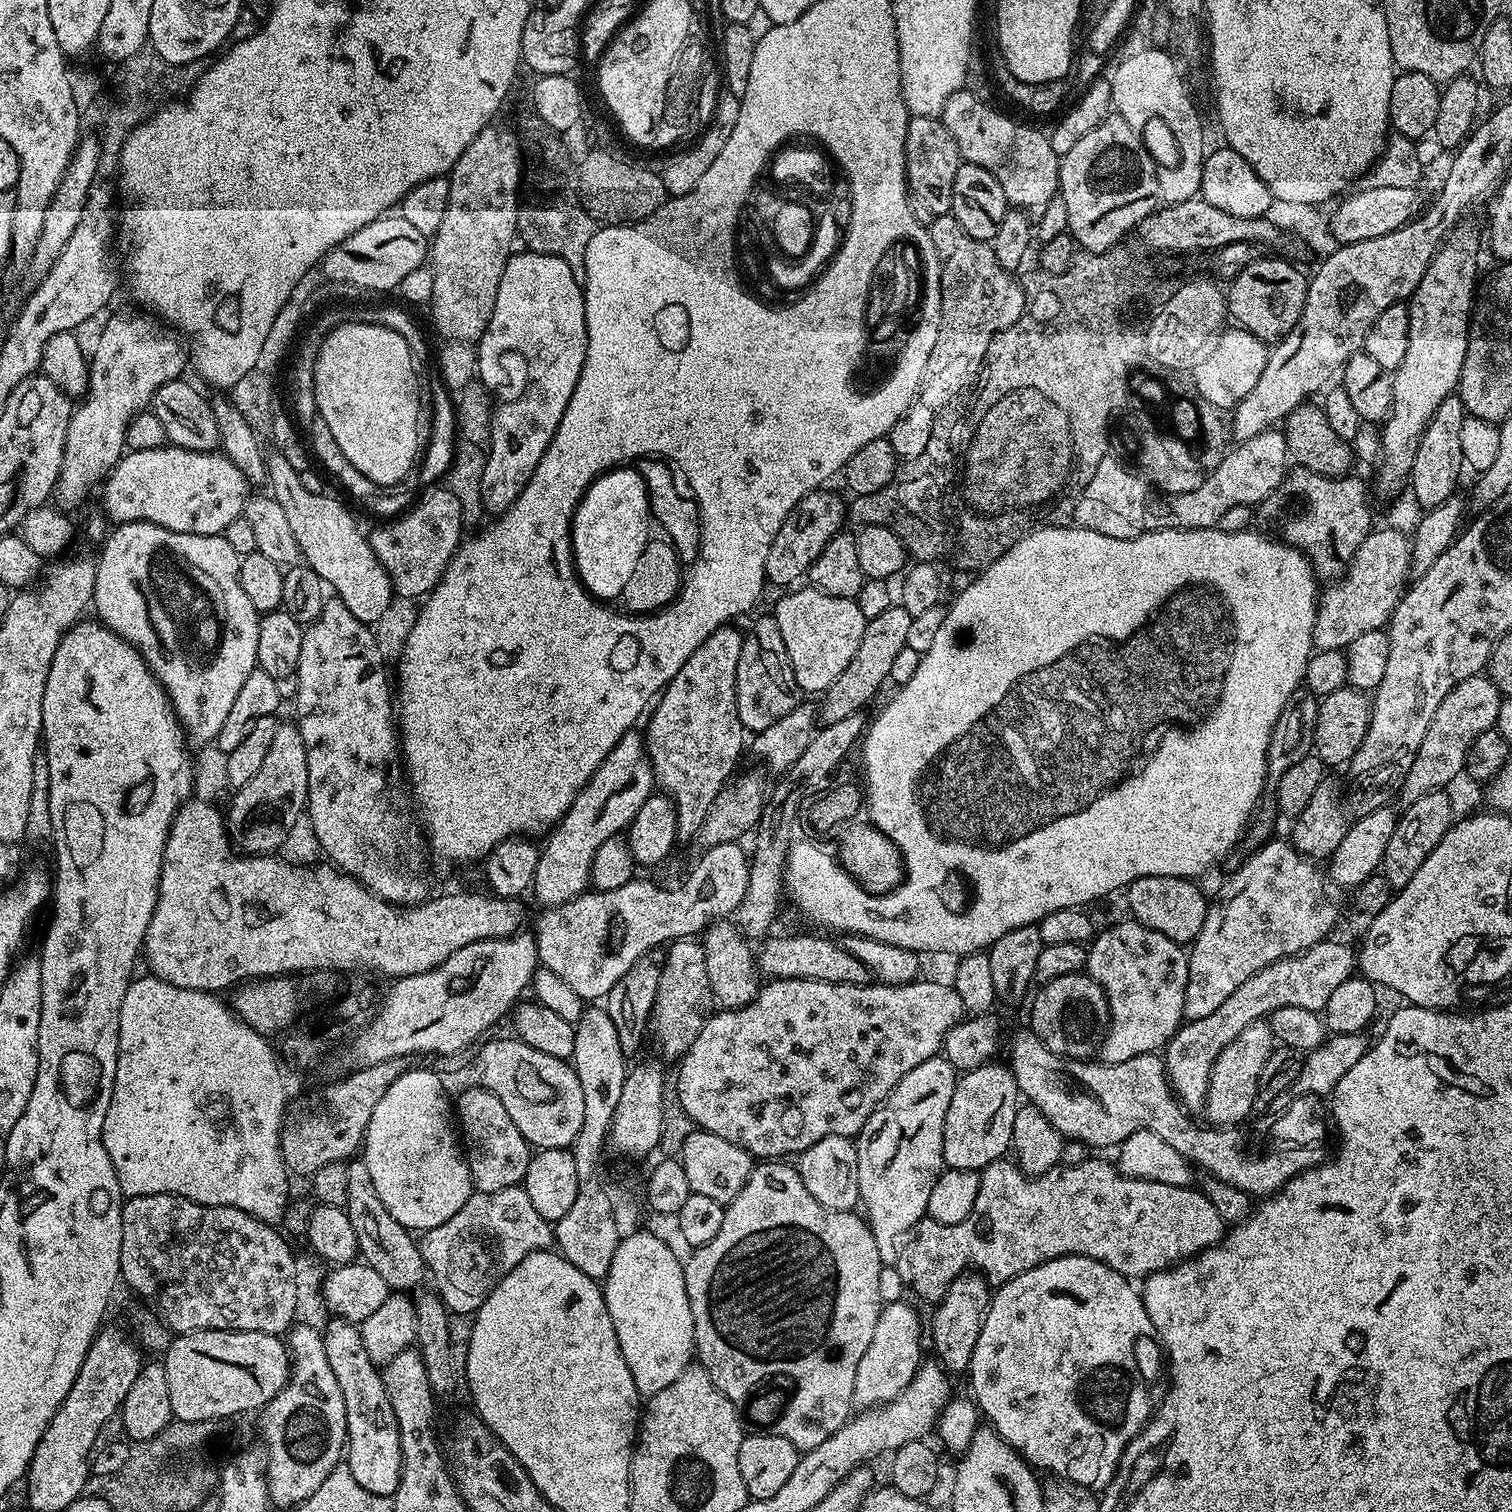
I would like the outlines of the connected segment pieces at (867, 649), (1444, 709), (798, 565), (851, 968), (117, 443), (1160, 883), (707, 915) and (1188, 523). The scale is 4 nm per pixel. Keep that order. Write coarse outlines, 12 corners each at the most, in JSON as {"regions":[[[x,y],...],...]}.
{"regions":[[[914,617],[867,621],[854,658],[822,694],[821,725],[867,709]],[[1484,674],[1442,698],[1400,783],[1407,806],[1463,773],[1496,727],[1501,694]],[[817,490],[770,542],[769,585],[795,585],[845,527],[839,494]],[[776,936],[758,968],[778,980],[869,983],[868,967],[824,936]],[[148,314],[112,316],[66,430],[59,507],[125,455],[128,424],[189,367]],[[1183,876],[1126,889],[1131,919],[1181,946],[1206,922],[1209,897]],[[699,853],[673,892],[633,878],[545,907],[540,964],[584,1001],[735,913],[750,856]],[[1283,431],[1241,440],[1198,490],[1168,496],[1158,528],[1214,528],[1290,471]]]}

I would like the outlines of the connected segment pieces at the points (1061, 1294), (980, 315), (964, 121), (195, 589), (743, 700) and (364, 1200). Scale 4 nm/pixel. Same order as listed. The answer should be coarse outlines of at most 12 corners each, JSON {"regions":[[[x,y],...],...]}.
{"regions":[[[1085,1256],[993,1291],[966,1376],[1033,1469],[1116,1478],[1154,1412],[1133,1281]],[[951,214],[927,229],[942,318],[928,371],[886,437],[918,458],[1020,320],[1021,281]],[[965,90],[942,119],[961,157],[990,170],[1033,222],[1060,191],[1038,129]],[[145,520],[98,555],[99,623],[189,741],[258,666],[261,613],[219,536]],[[775,615],[738,654],[738,718],[752,734],[802,703]],[[363,1159],[344,1208],[363,1263],[393,1293],[426,1280],[417,1237],[382,1206]]]}

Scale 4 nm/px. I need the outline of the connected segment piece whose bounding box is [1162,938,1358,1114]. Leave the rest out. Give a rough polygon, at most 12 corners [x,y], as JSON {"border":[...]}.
{"border":[[1319,940],[1246,978],[1163,1049],[1172,1091],[1203,1109],[1218,1054],[1282,1006],[1323,1013],[1358,968]]}

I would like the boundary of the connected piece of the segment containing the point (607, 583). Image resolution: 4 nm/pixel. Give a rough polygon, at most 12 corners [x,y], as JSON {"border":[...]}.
{"border":[[644,452],[599,468],[568,516],[568,568],[600,612],[628,620],[652,544]]}

